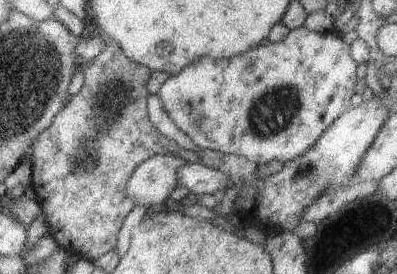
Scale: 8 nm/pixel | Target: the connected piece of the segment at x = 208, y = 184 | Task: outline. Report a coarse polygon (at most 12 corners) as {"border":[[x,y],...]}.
{"border":[[185,162],[178,185],[191,193],[221,195],[228,187],[218,169]]}

